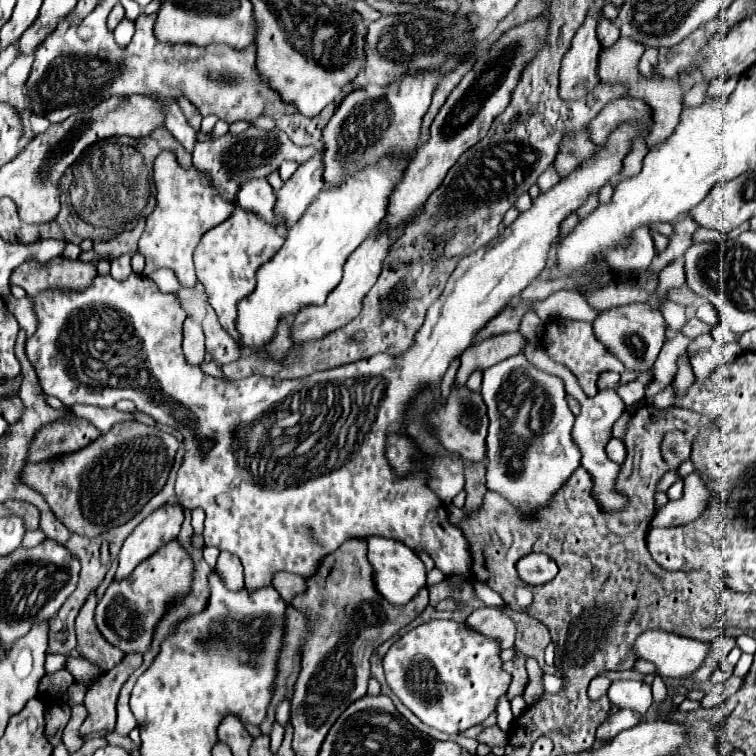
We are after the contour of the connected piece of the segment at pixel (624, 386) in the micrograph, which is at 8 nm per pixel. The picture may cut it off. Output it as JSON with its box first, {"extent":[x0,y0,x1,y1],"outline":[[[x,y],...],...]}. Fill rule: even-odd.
{"extent":[616,379,644,405],"outline":[[[638,379],[630,381],[630,383],[620,383],[616,387],[616,393],[620,395],[620,399],[626,401],[626,405],[632,405],[632,403],[644,399],[644,385]]]}

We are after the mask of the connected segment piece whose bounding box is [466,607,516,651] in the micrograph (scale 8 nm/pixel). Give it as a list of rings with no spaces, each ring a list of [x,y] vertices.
[[[496,607],[478,609],[466,619],[466,627],[476,633],[482,633],[488,639],[496,639],[500,643],[500,651],[510,649],[514,645],[516,625],[502,613],[502,609]]]

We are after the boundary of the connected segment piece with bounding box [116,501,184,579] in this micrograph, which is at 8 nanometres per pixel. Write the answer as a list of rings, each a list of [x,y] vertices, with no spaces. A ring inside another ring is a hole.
[[[178,501],[166,503],[154,513],[150,513],[136,529],[128,535],[120,549],[120,565],[116,571],[116,579],[124,579],[124,575],[130,575],[134,567],[148,559],[156,549],[160,549],[164,543],[178,537],[180,527],[184,521],[184,507]]]

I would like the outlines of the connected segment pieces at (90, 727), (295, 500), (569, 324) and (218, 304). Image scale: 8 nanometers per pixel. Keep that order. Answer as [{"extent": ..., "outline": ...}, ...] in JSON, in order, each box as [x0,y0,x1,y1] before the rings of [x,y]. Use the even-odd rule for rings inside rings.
[{"extent":[80,655,142,735],"outline":[[[126,655],[120,667],[102,673],[90,687],[84,699],[88,717],[80,727],[80,735],[110,733],[116,727],[116,699],[128,677],[142,665],[142,655]]]},{"extent":[26,123,644,593],"outline":[[[622,123],[616,127],[590,159],[586,159],[568,177],[560,179],[560,183],[556,183],[550,191],[540,193],[532,201],[532,207],[522,211],[518,219],[500,233],[500,237],[462,257],[444,293],[428,309],[426,321],[416,333],[416,343],[396,359],[390,355],[374,355],[294,381],[280,381],[262,375],[250,375],[240,381],[218,381],[208,377],[202,369],[188,365],[184,359],[182,323],[186,313],[182,311],[178,299],[172,293],[160,293],[148,277],[134,273],[124,281],[114,281],[110,275],[96,275],[94,281],[80,291],[50,287],[34,295],[32,309],[38,319],[38,327],[36,333],[26,339],[26,357],[36,371],[42,391],[58,397],[66,407],[82,403],[108,409],[118,401],[128,399],[134,401],[138,411],[160,423],[170,423],[184,435],[186,457],[178,471],[176,497],[188,509],[204,509],[204,543],[240,559],[248,593],[272,585],[278,571],[310,579],[320,561],[328,553],[336,551],[346,539],[370,535],[392,537],[406,543],[414,553],[428,553],[444,575],[460,573],[468,577],[468,543],[464,543],[464,535],[460,535],[460,529],[448,521],[448,511],[426,487],[424,473],[414,473],[406,479],[398,479],[392,473],[384,457],[386,433],[402,431],[400,425],[406,405],[418,389],[422,385],[440,385],[450,361],[462,355],[474,335],[494,315],[498,315],[508,301],[514,299],[514,295],[518,297],[522,289],[526,289],[542,273],[548,261],[548,251],[560,235],[560,223],[570,213],[576,213],[592,193],[598,193],[614,175],[622,171],[622,161],[632,151],[632,143],[642,135],[642,131],[644,127],[640,123]],[[104,307],[114,313],[104,313]],[[168,401],[186,409],[192,427],[174,417]],[[200,439],[214,439],[214,447],[206,459],[200,459]]]},{"extent":[542,319,626,397],"outline":[[[574,319],[546,321],[544,335],[542,335],[542,347],[546,349],[550,359],[554,359],[556,363],[562,363],[576,375],[578,385],[584,389],[584,393],[588,397],[594,397],[598,393],[596,379],[602,371],[618,371],[618,373],[626,371],[624,365],[596,339],[596,335],[592,331],[592,323],[588,323],[588,321],[574,321]]]},{"extent":[194,205,284,343],"outline":[[[236,205],[236,211],[232,213],[230,219],[210,229],[206,235],[202,235],[194,252],[196,276],[208,293],[208,303],[216,311],[220,325],[226,329],[228,335],[232,335],[236,343],[240,343],[240,333],[236,331],[236,315],[238,315],[236,305],[240,299],[248,297],[254,291],[256,271],[264,263],[268,263],[282,245],[284,245],[284,237],[276,229],[268,227],[268,223],[256,219],[256,215]]]}]

